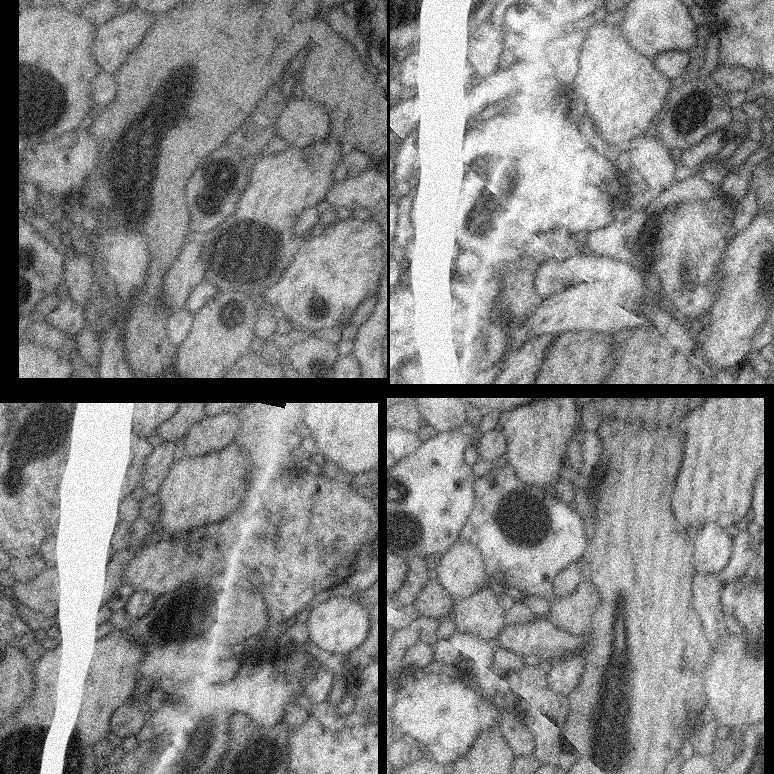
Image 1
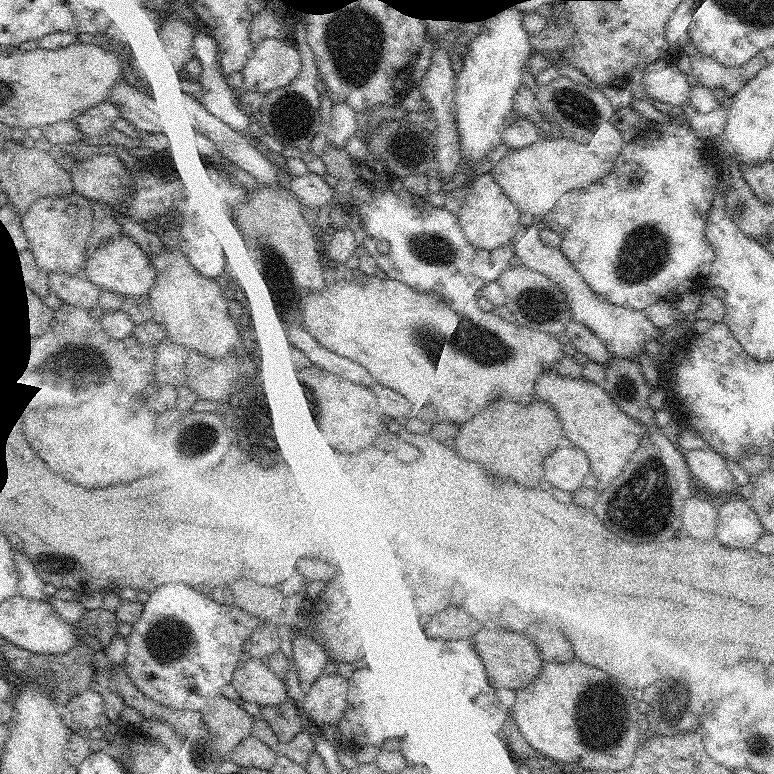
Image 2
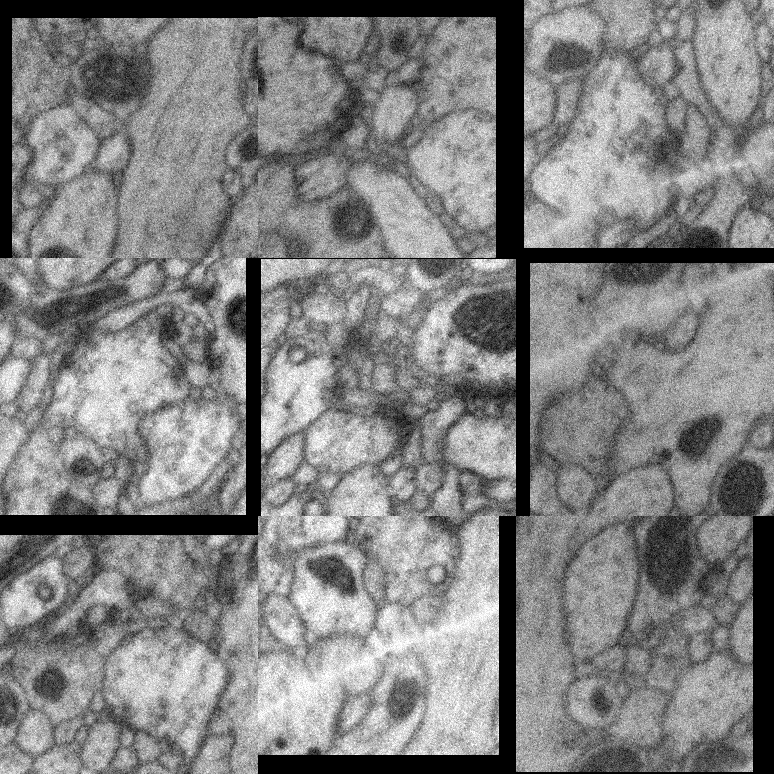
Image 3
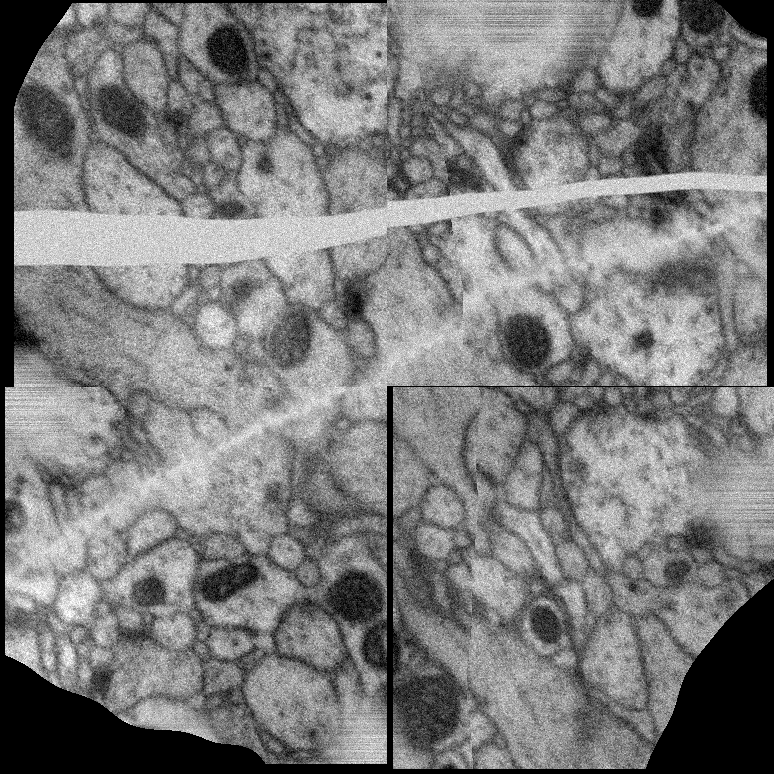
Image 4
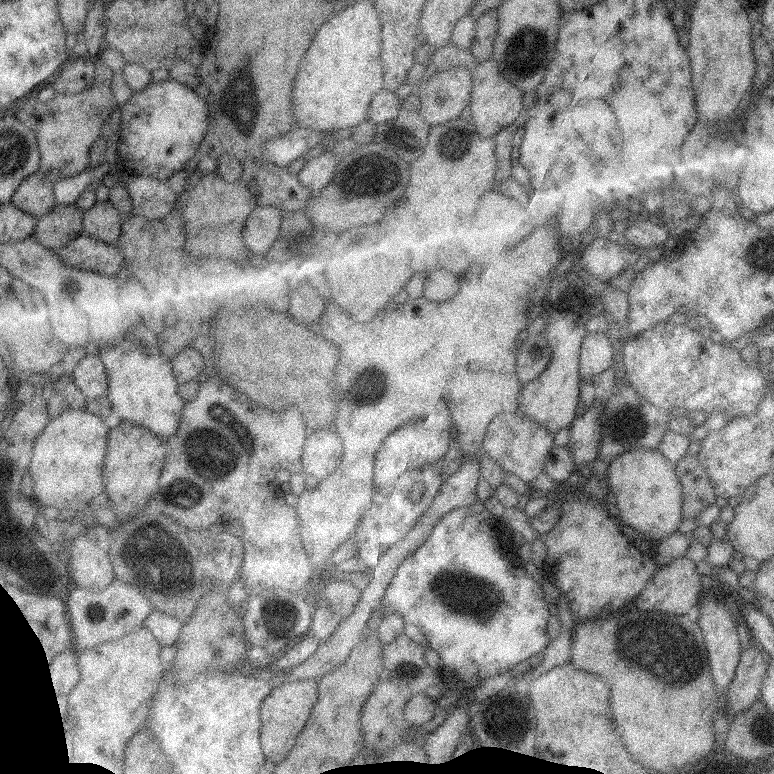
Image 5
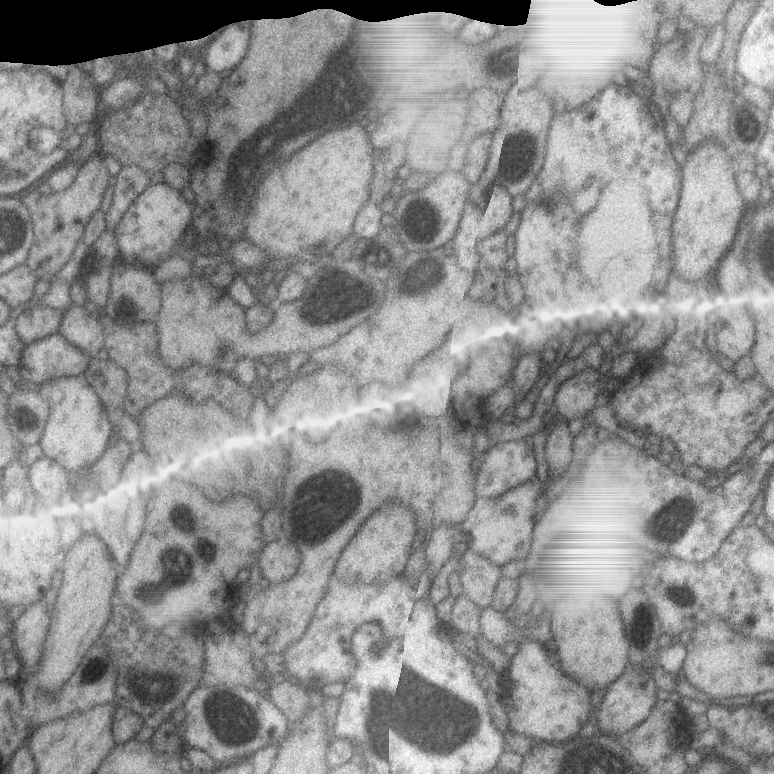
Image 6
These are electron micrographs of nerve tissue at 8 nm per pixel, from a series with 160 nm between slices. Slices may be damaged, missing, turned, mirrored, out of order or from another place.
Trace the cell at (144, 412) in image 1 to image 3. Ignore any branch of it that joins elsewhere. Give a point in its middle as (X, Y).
(720, 536)

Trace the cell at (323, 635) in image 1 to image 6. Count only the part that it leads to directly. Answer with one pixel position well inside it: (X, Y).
(734, 329)

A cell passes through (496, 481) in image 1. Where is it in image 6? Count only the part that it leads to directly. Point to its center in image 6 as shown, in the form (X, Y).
(155, 225)

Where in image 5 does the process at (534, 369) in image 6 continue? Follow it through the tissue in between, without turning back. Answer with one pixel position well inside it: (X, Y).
(577, 213)

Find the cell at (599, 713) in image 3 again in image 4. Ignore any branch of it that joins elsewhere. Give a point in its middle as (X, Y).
(217, 325)

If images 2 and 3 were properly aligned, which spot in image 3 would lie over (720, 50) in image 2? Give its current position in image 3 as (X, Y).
(435, 145)

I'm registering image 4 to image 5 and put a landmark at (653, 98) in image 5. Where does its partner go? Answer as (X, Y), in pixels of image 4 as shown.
(355, 25)

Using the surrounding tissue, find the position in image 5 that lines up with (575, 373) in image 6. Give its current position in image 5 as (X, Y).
(602, 251)

